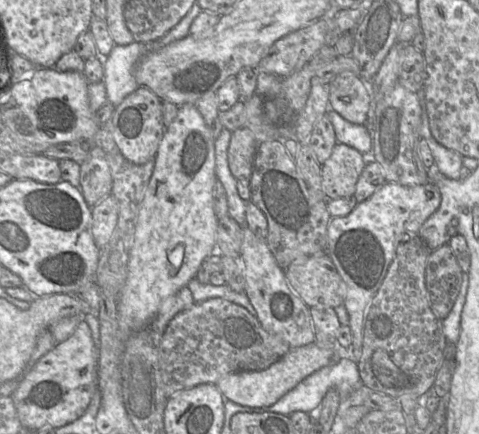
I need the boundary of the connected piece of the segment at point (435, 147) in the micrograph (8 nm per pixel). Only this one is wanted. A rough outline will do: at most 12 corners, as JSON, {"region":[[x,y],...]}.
{"region":[[425,91],[416,93],[422,109],[420,137],[429,145],[434,168],[457,180],[462,156],[432,136]]}

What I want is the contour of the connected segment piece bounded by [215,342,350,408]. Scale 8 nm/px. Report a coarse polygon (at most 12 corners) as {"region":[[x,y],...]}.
{"region":[[350,347],[290,348],[264,370],[229,373],[225,398],[269,407],[307,376],[350,358]]}

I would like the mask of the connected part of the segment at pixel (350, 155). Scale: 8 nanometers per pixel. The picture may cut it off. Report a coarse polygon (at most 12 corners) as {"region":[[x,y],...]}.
{"region":[[337,142],[321,165],[326,199],[352,197],[368,156]]}

